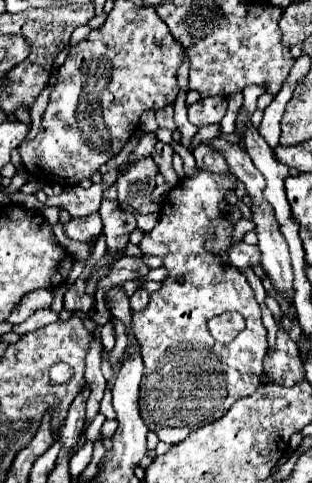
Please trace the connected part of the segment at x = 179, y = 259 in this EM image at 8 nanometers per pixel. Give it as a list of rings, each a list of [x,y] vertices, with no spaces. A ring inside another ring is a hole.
[[[201,171],[193,177],[181,179],[163,201],[159,223],[139,241],[139,249],[147,255],[161,257],[163,267],[169,271],[169,275],[161,281],[161,289],[151,293],[147,309],[133,317],[133,333],[141,345],[141,355],[145,361],[139,409],[147,427],[155,431],[159,439],[161,431],[165,431],[165,443],[171,445],[183,441],[183,435],[187,437],[195,429],[221,419],[235,401],[253,395],[261,385],[263,359],[269,351],[265,339],[267,331],[261,323],[261,305],[257,303],[255,293],[249,287],[245,275],[229,263],[229,249],[237,243],[233,239],[235,223],[225,215],[217,217],[217,207],[223,201],[227,189],[231,189],[231,175],[215,175]],[[221,311],[237,311],[247,321],[245,331],[241,331],[239,337],[233,339],[229,345],[217,343],[207,331],[207,321],[219,315]],[[173,429],[181,433],[179,439],[171,439]]]

